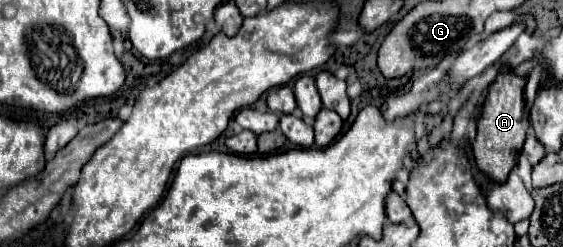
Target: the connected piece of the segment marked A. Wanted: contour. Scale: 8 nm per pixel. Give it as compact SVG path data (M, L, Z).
M501 70L493 84L487 90L487 98L483 104L483 114L477 122L477 138L473 144L473 156L477 162L477 168L489 178L493 184L503 184L517 164L519 152L525 142L525 132L529 128L529 112L525 108L525 90L527 78L519 78L515 74L509 74L507 70Z

